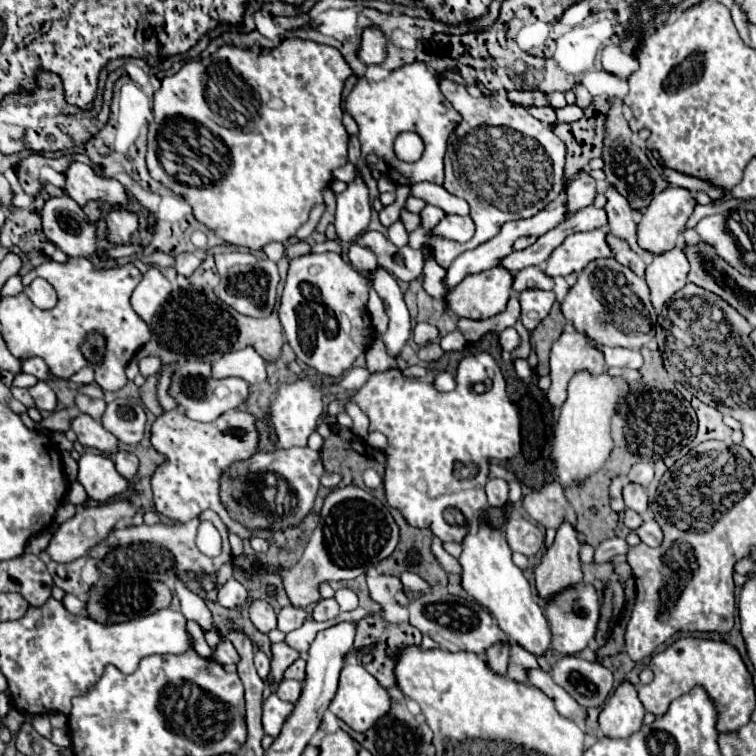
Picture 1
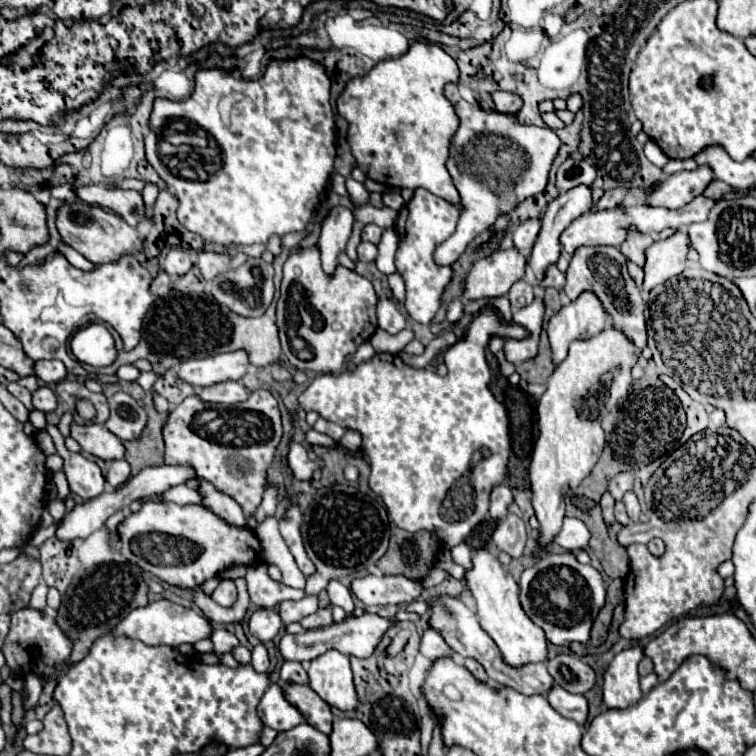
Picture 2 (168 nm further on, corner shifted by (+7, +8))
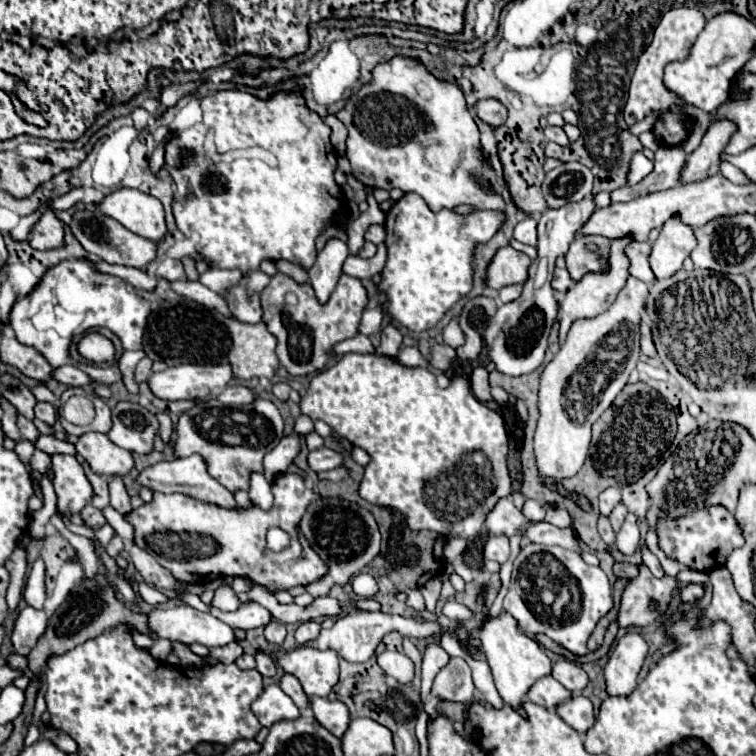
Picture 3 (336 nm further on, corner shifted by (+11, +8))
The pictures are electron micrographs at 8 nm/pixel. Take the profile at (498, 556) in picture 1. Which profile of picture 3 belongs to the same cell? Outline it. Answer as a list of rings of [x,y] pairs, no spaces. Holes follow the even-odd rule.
[[[501,612],[497,618],[487,620],[483,624],[483,628],[479,632],[479,640],[481,640],[483,654],[487,656],[487,664],[493,670],[495,686],[497,686],[501,698],[505,700],[507,706],[511,706],[515,712],[519,712],[523,718],[527,718],[527,714],[523,710],[523,702],[527,698],[529,688],[539,678],[551,674],[551,662],[549,662],[547,654],[533,638],[523,634],[521,628],[517,628],[517,622],[511,616],[505,616],[505,612]]]

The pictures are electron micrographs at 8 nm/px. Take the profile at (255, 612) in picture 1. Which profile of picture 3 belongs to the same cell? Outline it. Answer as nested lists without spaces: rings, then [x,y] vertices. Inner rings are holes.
[[[273,620],[269,626],[265,626],[265,638],[267,638],[267,642],[273,642],[273,644],[281,646],[283,640],[285,640],[285,636],[287,636],[287,630],[279,622]]]

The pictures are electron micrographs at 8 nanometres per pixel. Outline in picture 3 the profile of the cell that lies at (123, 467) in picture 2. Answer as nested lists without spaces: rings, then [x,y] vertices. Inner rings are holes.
[[[119,476],[111,478],[109,482],[109,492],[111,492],[111,506],[121,514],[121,516],[127,516],[133,508],[129,504],[129,494],[123,486],[123,480]]]

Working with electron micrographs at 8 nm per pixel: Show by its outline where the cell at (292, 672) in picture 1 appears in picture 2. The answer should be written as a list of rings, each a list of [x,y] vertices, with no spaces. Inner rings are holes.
[[[283,662],[279,676],[283,682],[297,682],[297,684],[309,682],[309,676],[307,676],[305,668],[301,666],[301,662]]]

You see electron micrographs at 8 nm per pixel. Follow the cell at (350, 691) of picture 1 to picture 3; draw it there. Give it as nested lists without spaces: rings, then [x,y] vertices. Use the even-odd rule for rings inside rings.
[[[297,646],[293,650],[273,650],[267,654],[287,674],[293,674],[307,696],[327,696],[339,680],[339,656],[329,650]]]

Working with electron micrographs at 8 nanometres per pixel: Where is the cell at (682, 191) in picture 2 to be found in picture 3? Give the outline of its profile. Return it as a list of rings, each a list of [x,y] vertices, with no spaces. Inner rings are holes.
[[[727,118],[715,120],[707,132],[703,134],[701,144],[687,154],[687,164],[685,164],[685,176],[681,176],[681,182],[699,182],[705,180],[713,174],[719,172],[719,158],[723,148],[729,144],[733,132],[737,130],[735,122]]]

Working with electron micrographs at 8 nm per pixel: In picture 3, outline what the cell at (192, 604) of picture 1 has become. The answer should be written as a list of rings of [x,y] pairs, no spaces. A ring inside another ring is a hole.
[[[239,642],[221,646],[221,648],[211,648],[211,656],[221,664],[233,664],[241,654],[243,654],[243,648],[239,646]]]

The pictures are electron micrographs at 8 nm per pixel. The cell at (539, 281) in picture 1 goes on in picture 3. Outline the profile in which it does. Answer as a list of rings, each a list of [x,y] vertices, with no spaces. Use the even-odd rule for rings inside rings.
[[[555,268],[555,274],[553,274],[553,288],[555,290],[569,290],[573,286],[573,280],[569,280],[569,274],[567,274],[567,268]]]

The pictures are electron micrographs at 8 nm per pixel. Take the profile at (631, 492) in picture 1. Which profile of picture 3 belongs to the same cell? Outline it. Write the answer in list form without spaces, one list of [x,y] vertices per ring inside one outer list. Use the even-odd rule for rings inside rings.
[[[629,512],[623,526],[621,526],[621,530],[619,530],[619,534],[617,534],[617,540],[615,540],[617,550],[625,556],[631,556],[639,548],[639,542],[641,542],[639,540],[639,528],[637,528],[635,520],[637,520],[635,514]]]

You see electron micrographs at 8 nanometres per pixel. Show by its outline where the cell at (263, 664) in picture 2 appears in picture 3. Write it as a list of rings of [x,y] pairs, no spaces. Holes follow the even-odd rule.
[[[257,652],[255,658],[257,658],[257,670],[261,672],[261,676],[269,676],[269,678],[273,678],[273,676],[277,674],[277,668],[273,666],[273,660],[271,660],[267,654]]]

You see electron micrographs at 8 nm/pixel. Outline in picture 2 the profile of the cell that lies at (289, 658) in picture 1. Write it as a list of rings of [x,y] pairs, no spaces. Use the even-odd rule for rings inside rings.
[[[363,614],[359,618],[345,618],[339,624],[333,626],[325,626],[323,630],[307,630],[303,634],[283,634],[281,642],[279,642],[279,652],[283,656],[283,660],[297,660],[297,662],[311,662],[315,658],[319,658],[321,654],[325,654],[327,650],[339,650],[341,654],[347,656],[371,656],[375,646],[379,644],[381,636],[385,634],[385,630],[391,626],[391,622],[387,618],[381,618],[377,614]]]

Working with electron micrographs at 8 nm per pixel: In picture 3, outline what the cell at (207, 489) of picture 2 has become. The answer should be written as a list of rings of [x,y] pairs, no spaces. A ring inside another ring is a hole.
[[[193,454],[193,456],[187,456],[187,458],[177,458],[173,462],[159,462],[155,466],[149,466],[147,470],[143,470],[137,478],[137,484],[143,484],[151,490],[159,490],[163,494],[173,494],[173,492],[179,492],[179,494],[187,494],[187,496],[193,496],[201,502],[211,502],[211,504],[221,504],[223,508],[235,508],[235,498],[233,494],[221,486],[215,478],[209,476],[207,472],[207,464],[203,460],[203,456],[199,454]]]

